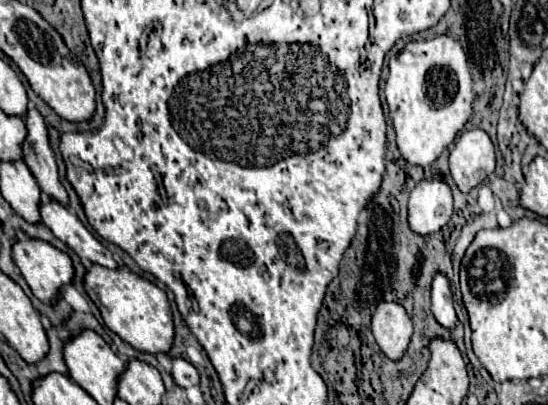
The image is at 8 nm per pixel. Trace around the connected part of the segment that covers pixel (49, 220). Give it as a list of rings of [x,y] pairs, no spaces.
[[[46,197],[42,201],[40,213],[42,213],[42,223],[60,241],[64,241],[84,263],[98,263],[106,269],[118,269],[118,261],[112,257],[112,253],[66,207]]]

